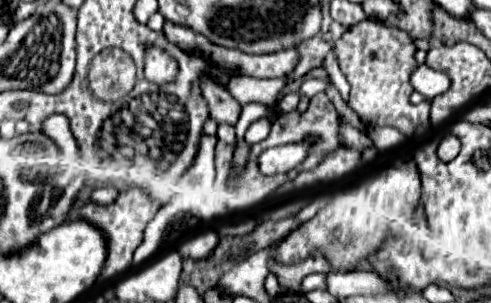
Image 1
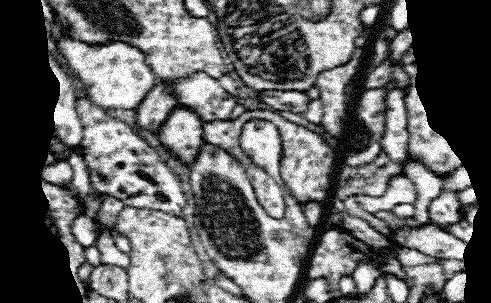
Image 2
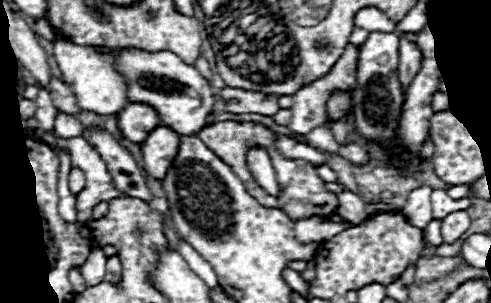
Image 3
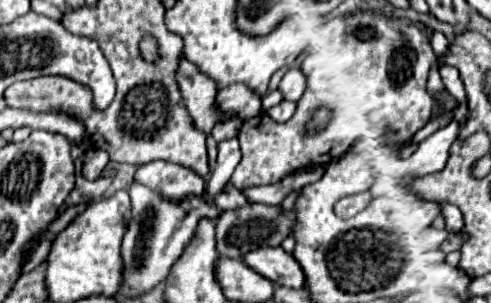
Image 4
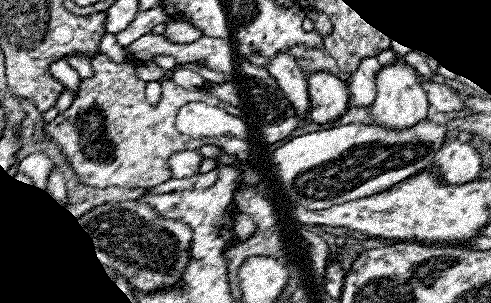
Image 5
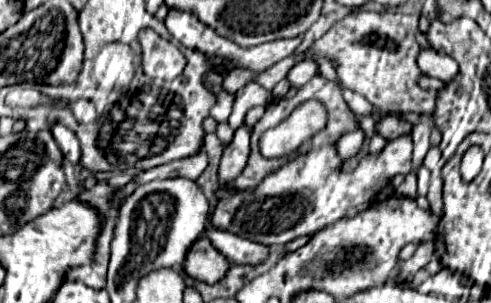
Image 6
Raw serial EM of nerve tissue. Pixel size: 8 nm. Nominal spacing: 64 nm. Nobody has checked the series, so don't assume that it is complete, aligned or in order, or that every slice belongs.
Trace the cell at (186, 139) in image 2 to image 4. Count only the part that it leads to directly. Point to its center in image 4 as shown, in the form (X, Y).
(277, 265)

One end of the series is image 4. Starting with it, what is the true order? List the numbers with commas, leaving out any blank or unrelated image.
4, 5, 6, 1, 3, 2

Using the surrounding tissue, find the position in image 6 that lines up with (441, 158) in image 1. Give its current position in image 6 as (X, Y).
(459, 188)

